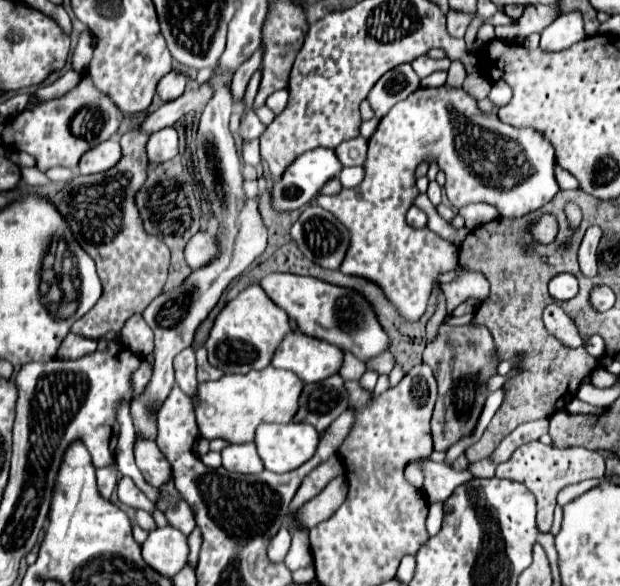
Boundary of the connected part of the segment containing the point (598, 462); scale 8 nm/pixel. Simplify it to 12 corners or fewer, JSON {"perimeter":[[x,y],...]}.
{"perimeter":[[526,443],[496,477],[524,483],[550,531],[562,487],[604,475],[604,457],[582,447]]}

